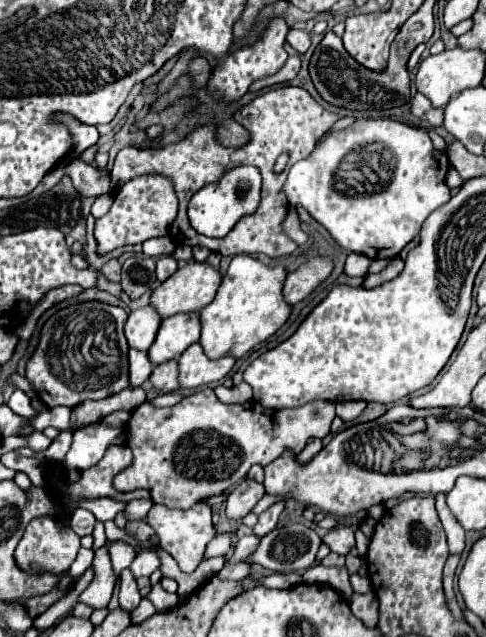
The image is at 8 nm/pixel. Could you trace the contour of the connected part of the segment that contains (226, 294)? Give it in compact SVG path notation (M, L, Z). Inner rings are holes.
M234 256L230 262L230 268L216 292L216 298L200 312L202 316L202 336L200 344L204 348L206 356L226 356L234 354L234 358L242 358L248 350L252 350L256 344L270 338L276 330L284 326L284 322L290 318L292 306L282 296L282 284L286 280L288 272L280 266L266 266L258 258L252 256Z

